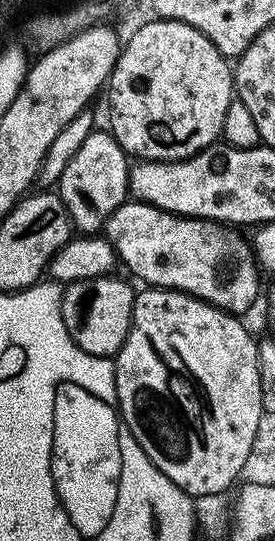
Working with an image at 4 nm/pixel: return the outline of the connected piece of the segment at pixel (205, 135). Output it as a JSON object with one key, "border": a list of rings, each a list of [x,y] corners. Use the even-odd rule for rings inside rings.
{"border":[[[171,18],[153,20],[125,40],[119,52],[119,58],[116,60],[115,68],[110,74],[108,81],[109,90],[110,123],[108,123],[108,129],[120,144],[120,148],[124,148],[124,152],[131,159],[144,162],[179,162],[185,158],[190,158],[193,154],[199,154],[204,148],[215,145],[222,136],[224,112],[228,112],[228,104],[235,101],[236,98],[231,63],[216,48],[216,44],[212,44],[212,40],[208,40],[208,36],[204,36],[204,32],[192,28],[192,24],[184,24]]]}

